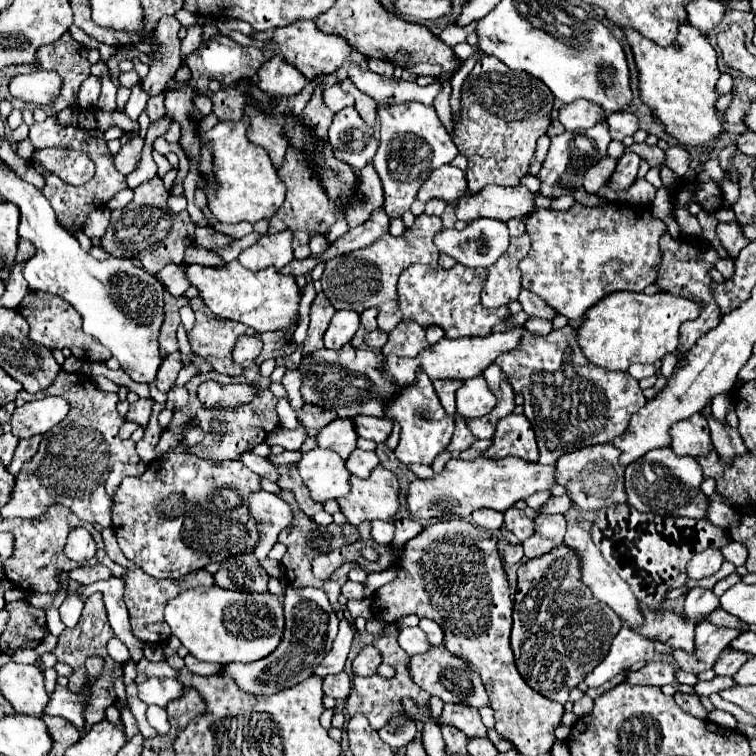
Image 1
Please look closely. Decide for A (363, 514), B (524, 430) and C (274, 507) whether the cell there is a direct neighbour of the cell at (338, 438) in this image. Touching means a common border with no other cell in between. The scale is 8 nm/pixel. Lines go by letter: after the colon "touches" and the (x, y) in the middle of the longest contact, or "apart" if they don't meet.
A: apart
B: apart
C: apart

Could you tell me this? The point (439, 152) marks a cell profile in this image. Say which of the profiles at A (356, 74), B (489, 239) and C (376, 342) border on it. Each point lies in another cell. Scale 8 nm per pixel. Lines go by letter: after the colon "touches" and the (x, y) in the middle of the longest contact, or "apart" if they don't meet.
A: touches (406, 101)
B: apart
C: apart

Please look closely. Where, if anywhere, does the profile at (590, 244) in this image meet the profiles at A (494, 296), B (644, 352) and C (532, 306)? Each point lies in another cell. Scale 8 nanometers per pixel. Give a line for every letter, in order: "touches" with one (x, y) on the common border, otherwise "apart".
A: touches (524, 256)
B: touches (606, 296)
C: touches (540, 298)

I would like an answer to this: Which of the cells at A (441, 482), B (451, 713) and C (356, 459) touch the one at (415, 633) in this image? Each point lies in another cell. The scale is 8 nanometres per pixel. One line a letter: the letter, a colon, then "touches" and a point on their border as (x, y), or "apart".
A: apart
B: apart
C: apart

